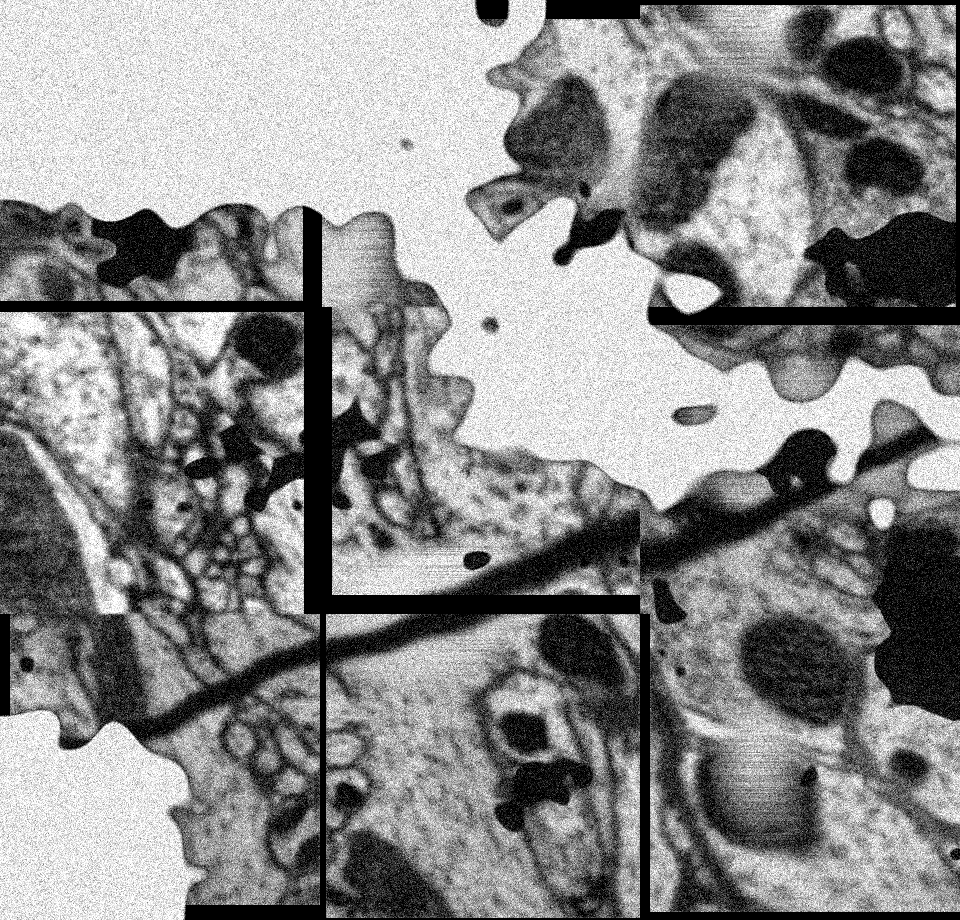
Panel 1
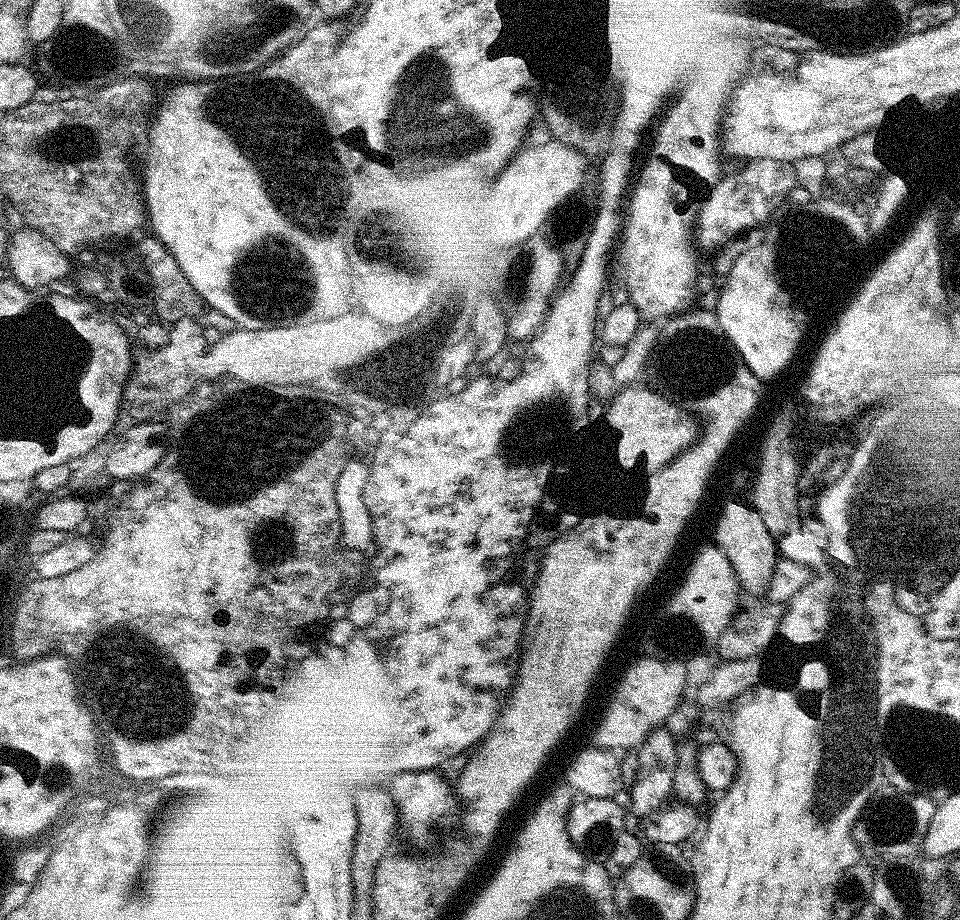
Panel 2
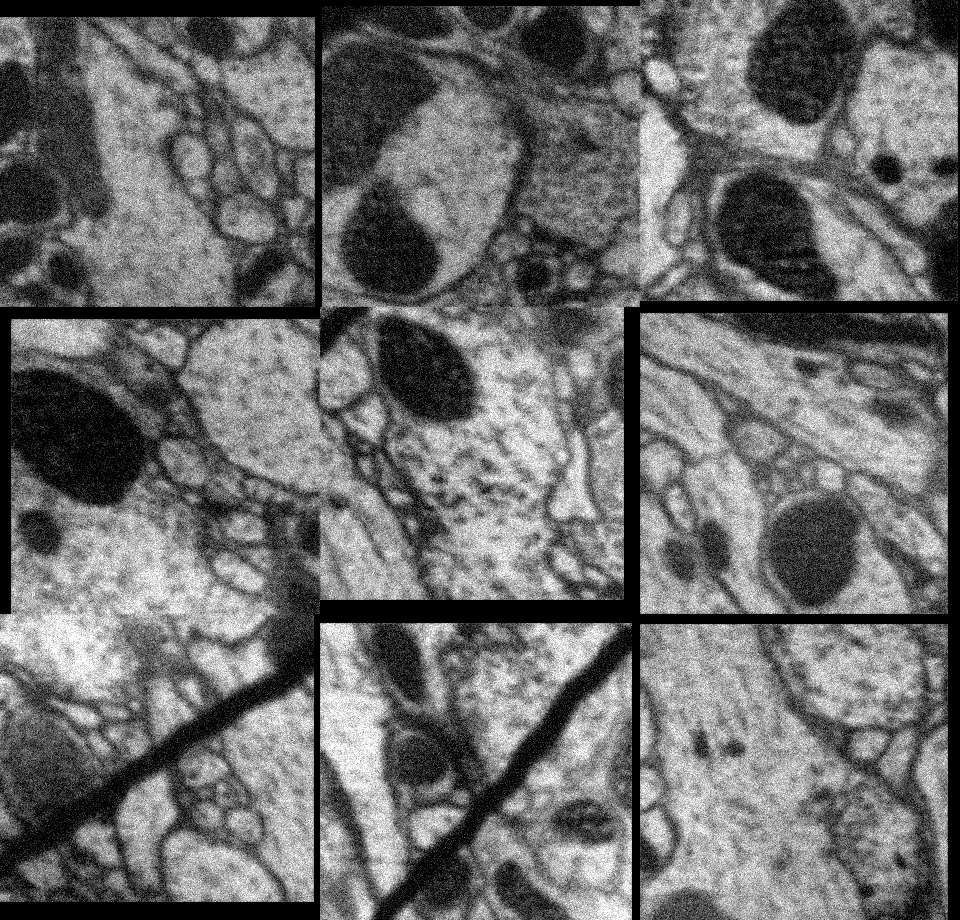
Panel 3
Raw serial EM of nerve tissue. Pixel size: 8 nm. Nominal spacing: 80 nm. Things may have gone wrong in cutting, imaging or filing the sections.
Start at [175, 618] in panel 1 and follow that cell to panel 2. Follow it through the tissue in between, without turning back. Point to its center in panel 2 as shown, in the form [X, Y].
[788, 576]

